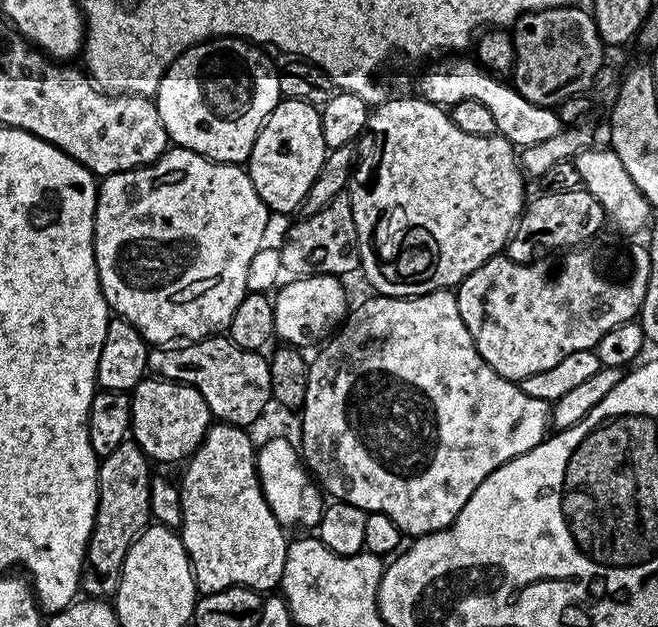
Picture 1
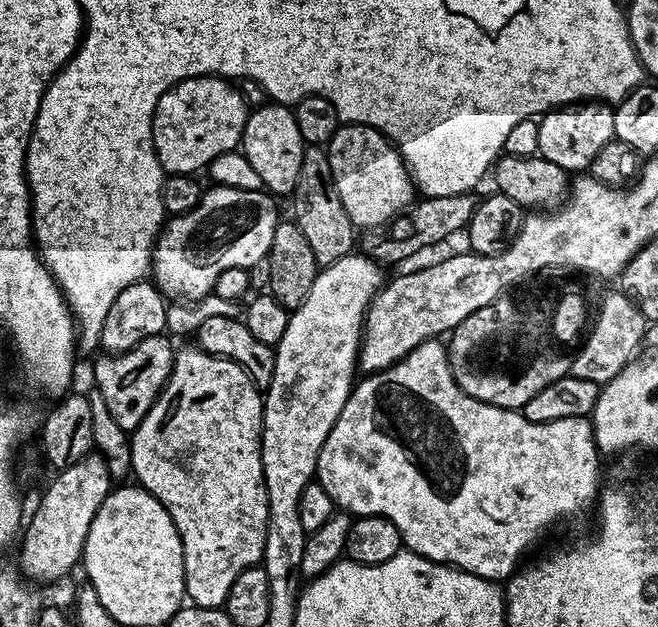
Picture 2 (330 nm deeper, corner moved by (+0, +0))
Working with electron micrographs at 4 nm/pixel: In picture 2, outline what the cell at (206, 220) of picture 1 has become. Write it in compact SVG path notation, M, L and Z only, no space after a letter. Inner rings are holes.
M221 184L209 189L191 210L171 217L152 245L151 279L165 297L180 302L204 299L215 289L222 270L249 269L258 259L267 256L278 223L278 216L272 209L273 197L267 191L242 190Z

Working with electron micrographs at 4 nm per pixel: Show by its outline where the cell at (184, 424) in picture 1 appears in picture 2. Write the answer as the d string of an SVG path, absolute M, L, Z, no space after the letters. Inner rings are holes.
M167 335L151 336L125 352L100 354L92 368L95 388L102 394L114 422L125 430L137 428L170 378L174 347Z

